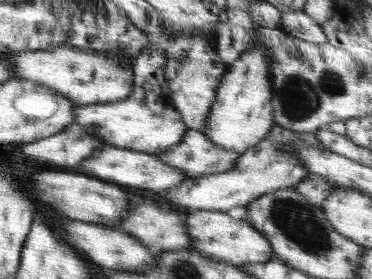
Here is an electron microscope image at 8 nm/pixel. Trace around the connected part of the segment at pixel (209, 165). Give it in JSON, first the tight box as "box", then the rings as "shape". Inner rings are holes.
{"box":[157,128,240,177],"shape":[[[188,128],[181,143],[157,156],[165,164],[195,177],[229,171],[237,163],[240,153],[221,148],[205,134]]]}

